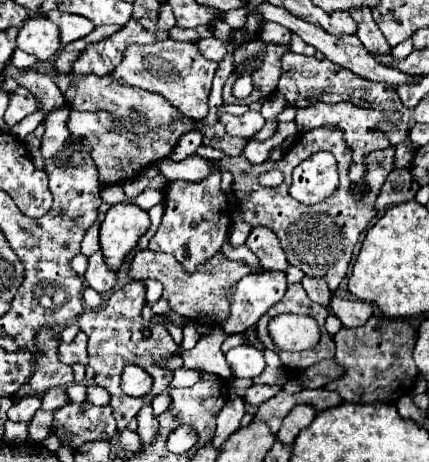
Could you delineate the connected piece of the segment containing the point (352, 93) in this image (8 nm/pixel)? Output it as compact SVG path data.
M286 52L282 56L282 76L278 82L278 92L282 92L286 96L286 100L296 106L296 108L306 108L314 102L352 102L356 106L364 106L364 108L378 108L378 110L400 110L402 112L402 122L400 126L392 126L392 134L390 134L390 142L392 146L396 146L401 142L408 140L408 122L412 116L410 108L404 108L400 96L394 92L394 88L390 88L388 84L380 84L380 82L370 82L364 80L360 76L356 76L354 72L330 62L330 60L316 60L314 56L302 56L296 52Z

